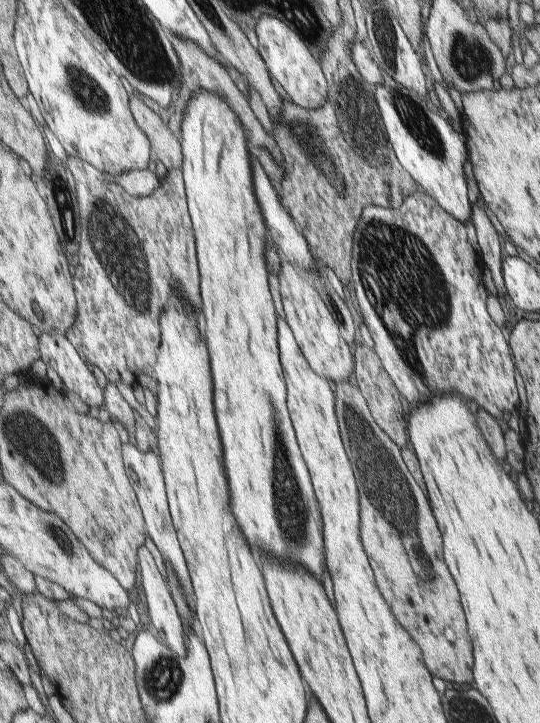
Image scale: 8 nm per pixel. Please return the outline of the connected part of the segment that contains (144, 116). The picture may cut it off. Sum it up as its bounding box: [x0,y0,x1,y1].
[130,93,184,170]

